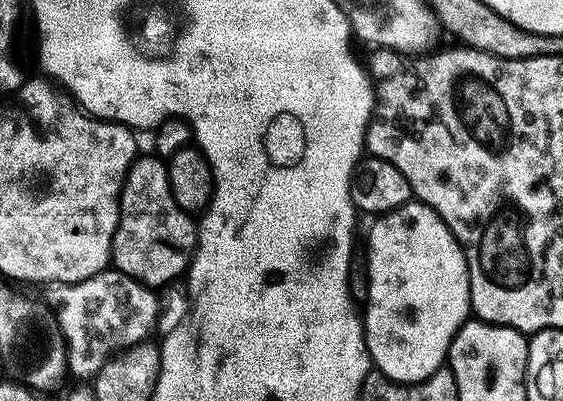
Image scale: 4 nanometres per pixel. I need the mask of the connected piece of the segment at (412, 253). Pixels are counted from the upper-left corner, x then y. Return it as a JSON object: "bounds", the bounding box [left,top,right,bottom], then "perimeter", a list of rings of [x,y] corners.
{"bounds":[364,199,471,385],"perimeter":[[[411,199],[405,205],[393,209],[392,212],[381,214],[375,221],[378,222],[370,229],[370,254],[366,257],[366,269],[370,272],[370,289],[368,285],[364,293],[364,302],[366,301],[366,309],[364,305],[366,346],[370,352],[373,368],[377,372],[388,375],[388,379],[400,381],[404,385],[414,385],[417,381],[428,379],[437,369],[443,368],[447,364],[452,339],[471,316],[470,265],[466,261],[466,251],[463,242],[457,241],[452,235],[452,231],[444,223],[444,219],[440,219],[440,215],[436,215],[436,211],[432,211],[432,207],[428,207],[422,201]]]}

